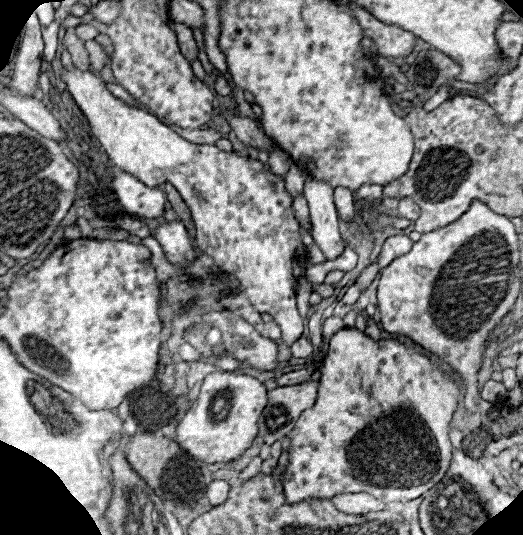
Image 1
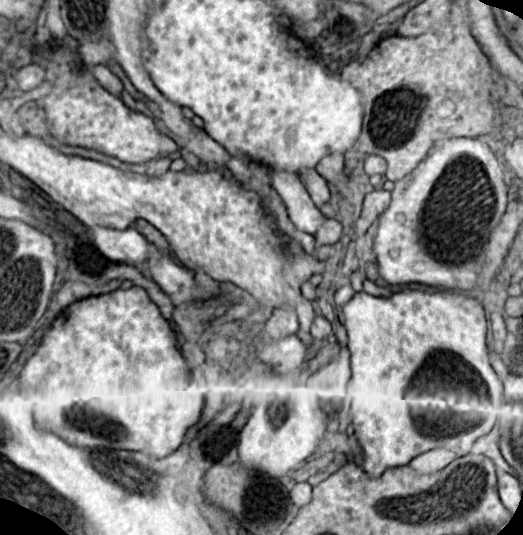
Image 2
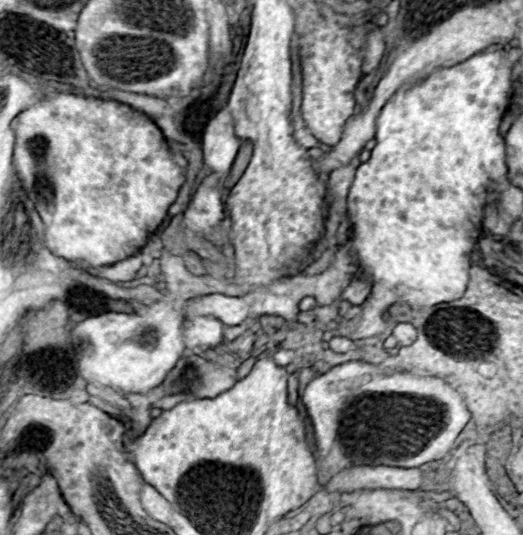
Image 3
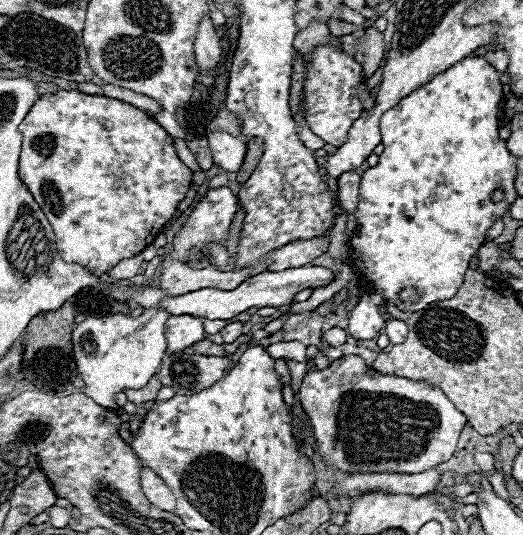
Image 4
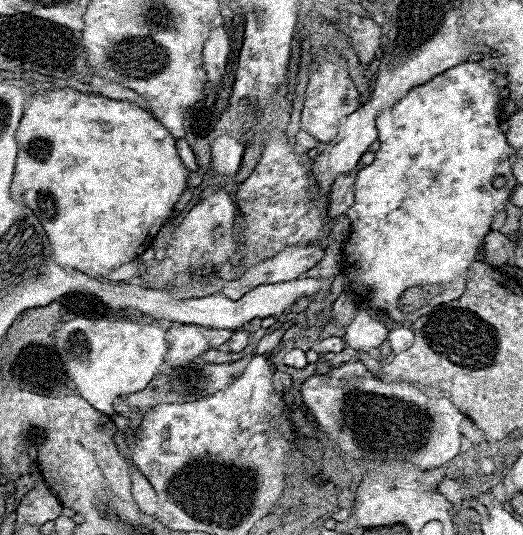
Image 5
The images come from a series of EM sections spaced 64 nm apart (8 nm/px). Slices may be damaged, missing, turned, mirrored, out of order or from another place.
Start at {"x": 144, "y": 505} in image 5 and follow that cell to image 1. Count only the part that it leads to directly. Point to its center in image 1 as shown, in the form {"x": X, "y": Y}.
{"x": 363, "y": 503}

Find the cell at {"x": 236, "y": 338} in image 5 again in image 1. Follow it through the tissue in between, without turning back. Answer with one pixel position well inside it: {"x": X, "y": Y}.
{"x": 304, "y": 348}

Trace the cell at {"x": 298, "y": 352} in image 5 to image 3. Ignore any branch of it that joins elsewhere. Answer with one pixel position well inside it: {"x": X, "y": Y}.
{"x": 283, "y": 358}

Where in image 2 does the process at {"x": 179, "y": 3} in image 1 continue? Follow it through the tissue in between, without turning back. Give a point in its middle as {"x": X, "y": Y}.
{"x": 91, "y": 53}

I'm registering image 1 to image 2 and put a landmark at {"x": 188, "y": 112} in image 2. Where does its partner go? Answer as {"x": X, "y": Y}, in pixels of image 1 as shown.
{"x": 250, "y": 99}

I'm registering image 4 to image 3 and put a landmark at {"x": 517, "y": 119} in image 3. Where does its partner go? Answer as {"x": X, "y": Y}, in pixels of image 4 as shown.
{"x": 517, "y": 125}

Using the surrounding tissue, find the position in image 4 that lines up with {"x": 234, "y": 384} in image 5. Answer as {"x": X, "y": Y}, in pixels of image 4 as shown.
{"x": 231, "y": 377}

